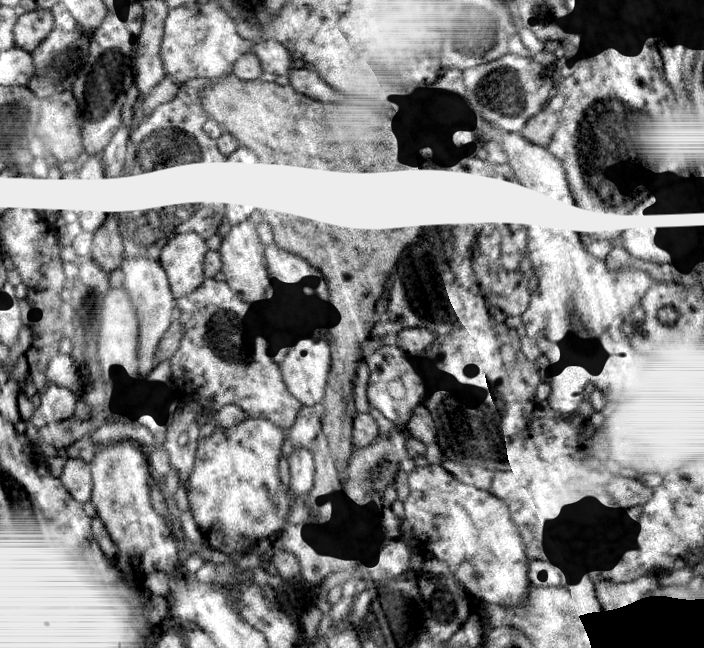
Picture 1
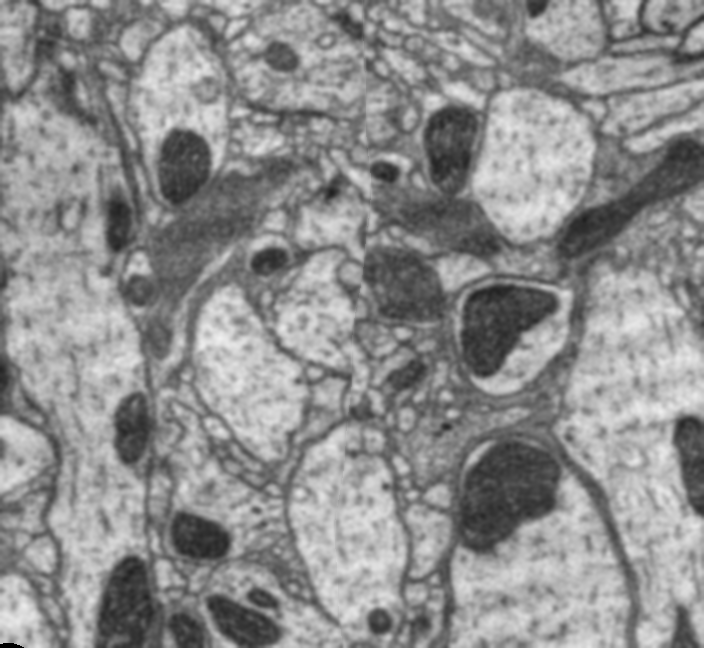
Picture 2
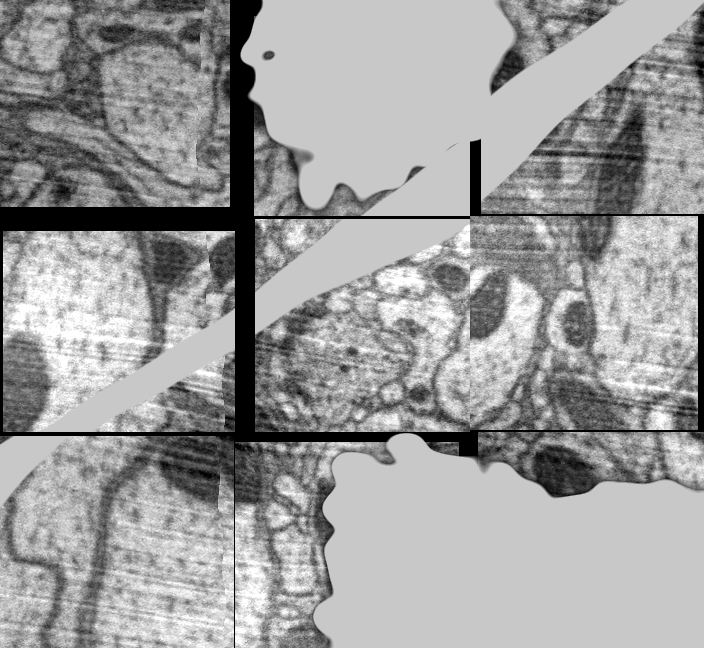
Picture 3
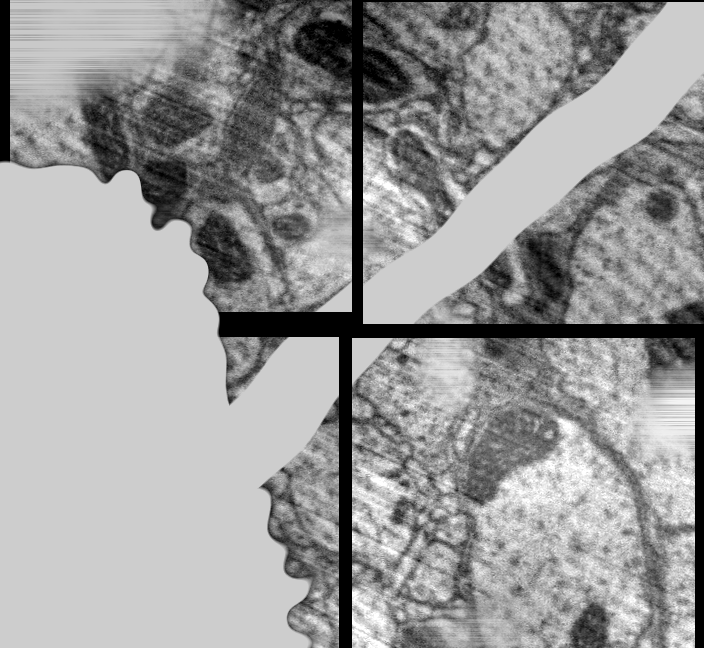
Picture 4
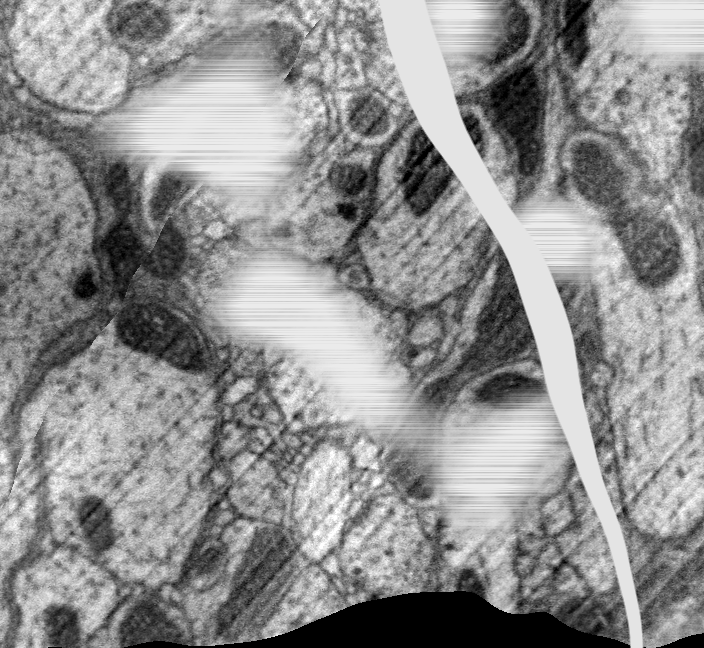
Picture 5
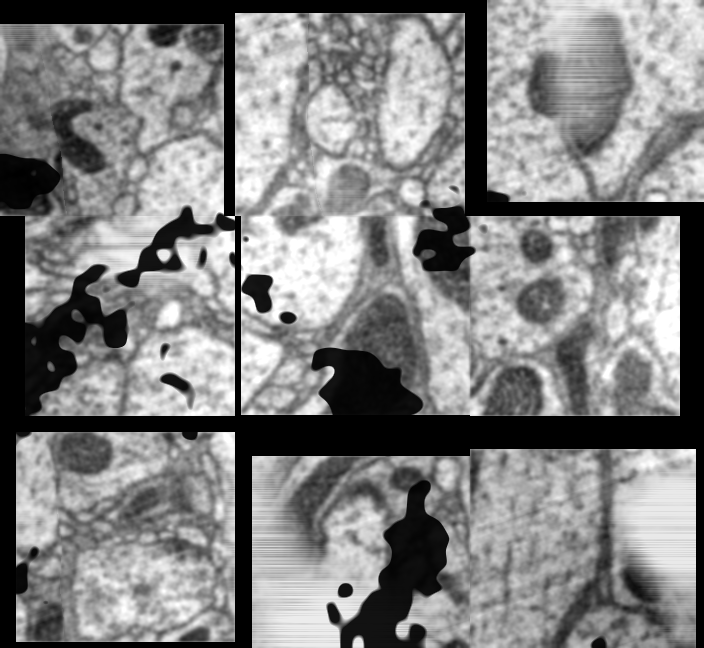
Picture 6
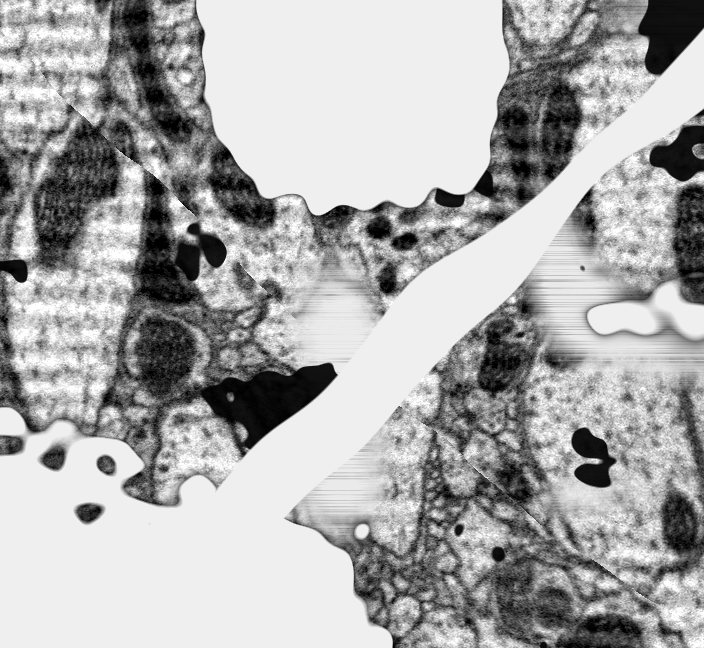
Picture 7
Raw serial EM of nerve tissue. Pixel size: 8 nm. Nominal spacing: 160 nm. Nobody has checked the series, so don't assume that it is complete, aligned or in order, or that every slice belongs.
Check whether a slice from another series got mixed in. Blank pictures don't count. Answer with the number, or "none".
1

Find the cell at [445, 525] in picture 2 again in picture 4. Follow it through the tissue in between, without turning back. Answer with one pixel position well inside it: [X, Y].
[433, 583]

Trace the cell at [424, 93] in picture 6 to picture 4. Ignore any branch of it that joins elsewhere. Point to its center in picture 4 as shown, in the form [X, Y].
[363, 616]

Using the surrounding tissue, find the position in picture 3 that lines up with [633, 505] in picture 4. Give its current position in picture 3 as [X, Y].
[101, 521]

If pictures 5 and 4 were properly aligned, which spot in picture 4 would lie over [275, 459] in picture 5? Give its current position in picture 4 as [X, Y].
[408, 557]

